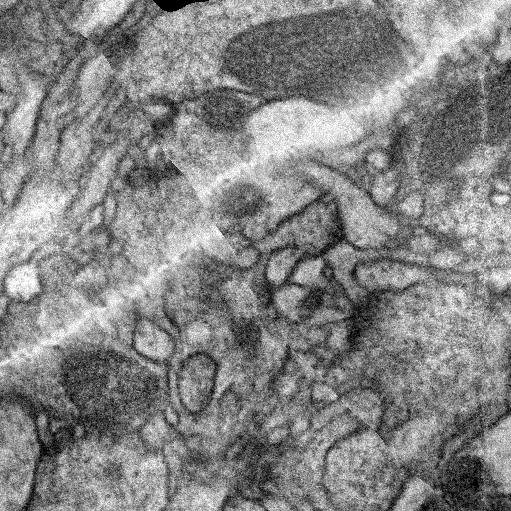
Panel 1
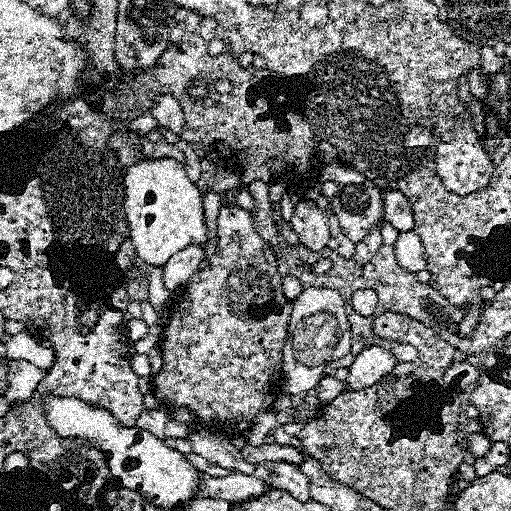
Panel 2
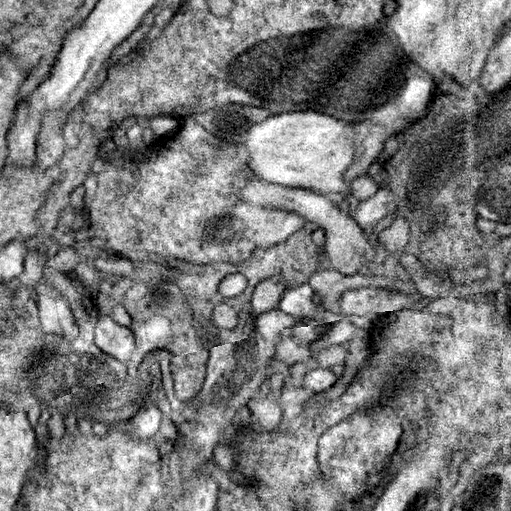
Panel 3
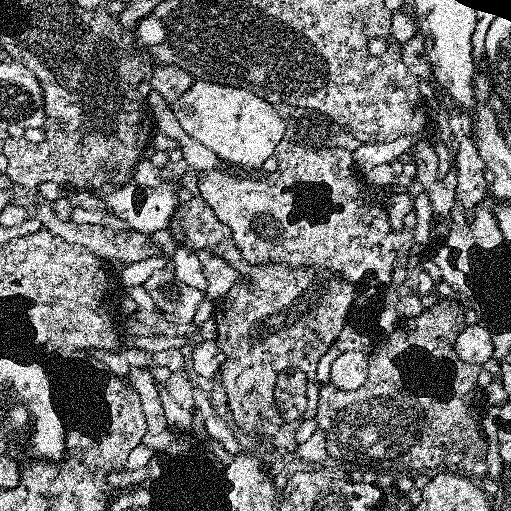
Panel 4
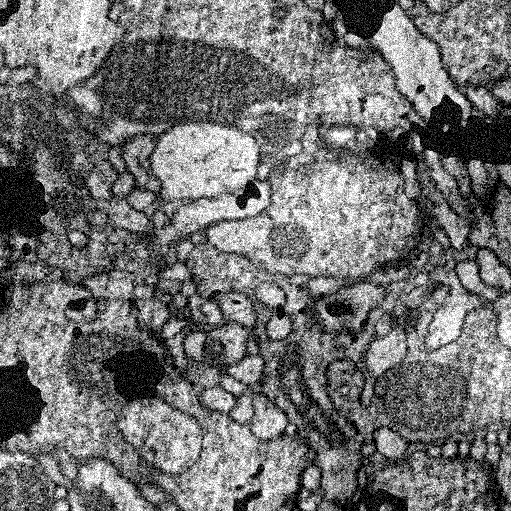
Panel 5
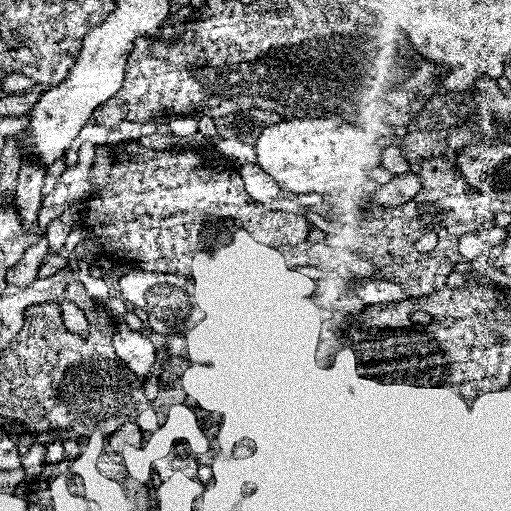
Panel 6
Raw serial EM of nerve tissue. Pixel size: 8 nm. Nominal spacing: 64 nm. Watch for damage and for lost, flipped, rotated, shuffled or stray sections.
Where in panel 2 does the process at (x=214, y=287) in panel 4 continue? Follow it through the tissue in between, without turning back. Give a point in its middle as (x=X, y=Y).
(x=310, y=222)

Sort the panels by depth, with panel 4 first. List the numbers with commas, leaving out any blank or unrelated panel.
4, 1, 3, 5, 6, 2

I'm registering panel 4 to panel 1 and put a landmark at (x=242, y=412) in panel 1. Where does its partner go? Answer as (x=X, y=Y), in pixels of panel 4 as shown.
(x=237, y=407)

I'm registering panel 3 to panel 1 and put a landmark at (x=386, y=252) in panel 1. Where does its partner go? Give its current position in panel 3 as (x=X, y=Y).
(x=373, y=279)

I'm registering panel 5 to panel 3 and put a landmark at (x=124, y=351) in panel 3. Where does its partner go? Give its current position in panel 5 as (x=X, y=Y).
(x=378, y=362)

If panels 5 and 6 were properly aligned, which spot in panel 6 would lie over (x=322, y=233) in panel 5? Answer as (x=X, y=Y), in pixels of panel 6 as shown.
(x=195, y=227)

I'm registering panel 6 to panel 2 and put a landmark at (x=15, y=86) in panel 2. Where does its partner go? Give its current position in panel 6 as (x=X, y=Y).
(x=440, y=34)

